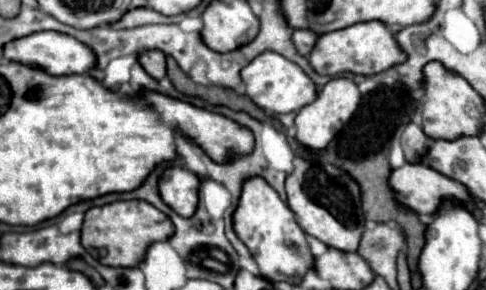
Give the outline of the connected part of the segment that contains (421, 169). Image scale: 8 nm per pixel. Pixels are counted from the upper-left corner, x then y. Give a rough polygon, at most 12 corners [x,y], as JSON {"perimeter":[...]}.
{"perimeter":[[423,162],[393,168],[399,204],[433,214],[441,200],[469,208],[469,190]]}

